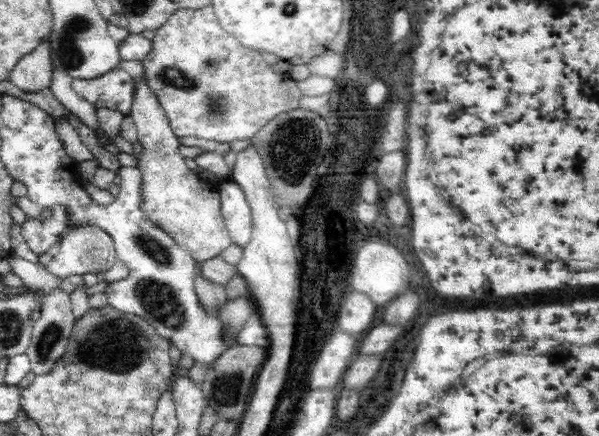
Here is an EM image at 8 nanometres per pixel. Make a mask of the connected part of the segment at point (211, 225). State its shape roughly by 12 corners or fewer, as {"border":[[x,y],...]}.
{"border":[[142,76],[130,116],[142,209],[194,261],[232,240]]}

